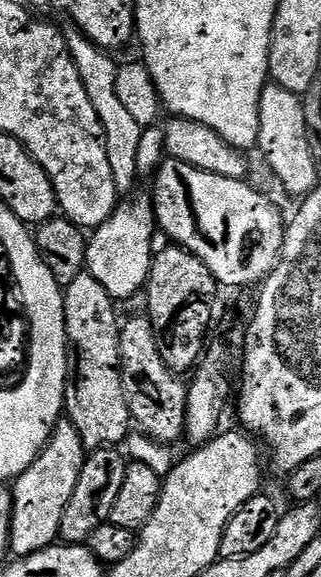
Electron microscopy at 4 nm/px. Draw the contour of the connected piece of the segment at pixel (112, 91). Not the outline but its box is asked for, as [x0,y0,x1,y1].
[60,21,143,198]

